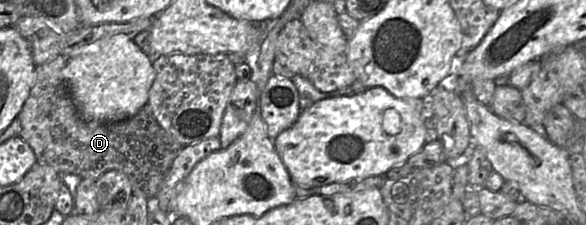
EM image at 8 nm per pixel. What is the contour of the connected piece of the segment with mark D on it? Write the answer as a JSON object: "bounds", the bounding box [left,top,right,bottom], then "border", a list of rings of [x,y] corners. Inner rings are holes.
{"bounds":[18,54,183,199],"border":[[[59,54],[49,62],[36,66],[34,85],[18,115],[21,125],[19,136],[33,149],[38,163],[52,167],[59,174],[72,173],[96,180],[109,170],[118,170],[128,176],[133,193],[144,194],[147,199],[155,198],[183,146],[160,126],[148,103],[133,117],[119,122],[98,123],[83,119],[63,77],[69,59]]]}

